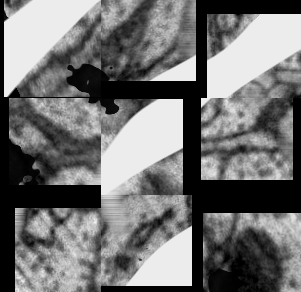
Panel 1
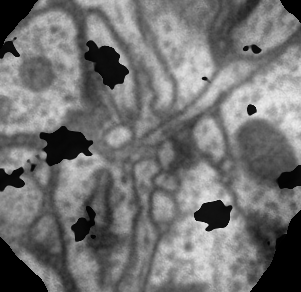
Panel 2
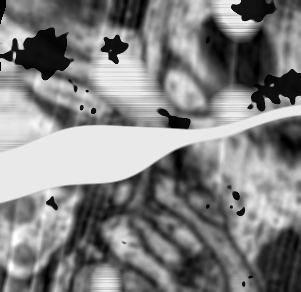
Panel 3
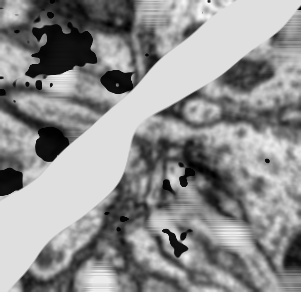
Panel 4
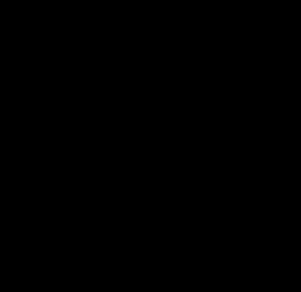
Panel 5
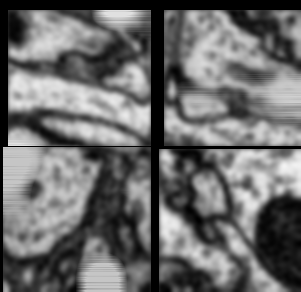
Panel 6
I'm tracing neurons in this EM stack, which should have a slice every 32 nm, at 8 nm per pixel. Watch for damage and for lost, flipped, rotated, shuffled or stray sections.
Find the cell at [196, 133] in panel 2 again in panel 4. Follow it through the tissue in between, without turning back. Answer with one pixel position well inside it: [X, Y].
[200, 112]

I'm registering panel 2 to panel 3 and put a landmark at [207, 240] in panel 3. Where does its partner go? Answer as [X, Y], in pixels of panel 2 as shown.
[137, 231]

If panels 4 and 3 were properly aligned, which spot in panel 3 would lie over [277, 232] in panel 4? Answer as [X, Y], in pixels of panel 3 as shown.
[252, 234]

